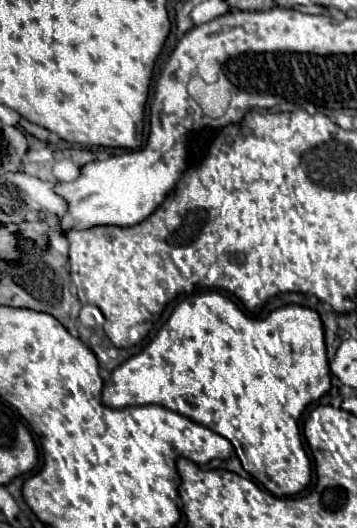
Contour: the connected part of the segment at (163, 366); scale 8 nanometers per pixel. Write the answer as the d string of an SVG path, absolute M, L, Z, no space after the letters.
M208 291L208 293L200 293L200 295L192 295L192 297L184 299L174 309L174 313L166 321L166 325L152 339L152 343L142 353L130 357L128 361L124 361L122 365L118 365L112 371L112 377L104 385L104 391L102 391L102 403L106 407L114 407L114 409L122 409L122 407L130 407L130 405L162 405L170 411L176 411L176 413L184 415L184 417L212 429L214 433L226 437L234 445L235 453L242 467L256 481L260 481L272 495L290 497L290 495L296 495L302 489L306 489L310 479L312 479L310 461L308 461L308 455L306 455L302 439L300 439L298 419L300 419L302 411L306 409L306 405L312 403L312 401L318 401L324 393L328 393L328 389L330 389L330 369L328 369L328 357L326 357L326 345L324 345L324 327L322 327L322 321L320 321L320 317L314 309L306 309L306 307L300 307L300 305L286 305L286 307L280 307L280 309L272 311L266 319L250 319L230 299L226 299L220 293Z

